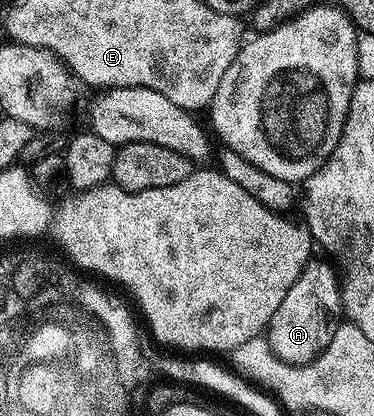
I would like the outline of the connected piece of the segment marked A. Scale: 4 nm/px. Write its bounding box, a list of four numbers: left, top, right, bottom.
[265,261,344,366]

